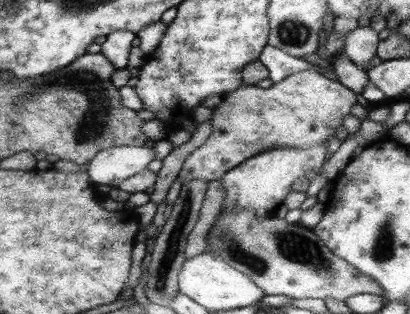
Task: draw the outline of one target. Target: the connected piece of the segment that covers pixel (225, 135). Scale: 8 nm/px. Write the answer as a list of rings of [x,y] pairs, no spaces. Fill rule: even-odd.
[[[303,70],[288,76],[274,84],[271,88],[244,84],[235,92],[228,92],[224,102],[214,111],[212,127],[215,134],[208,143],[195,151],[185,163],[184,171],[179,175],[182,187],[191,179],[205,179],[214,181],[223,179],[233,169],[245,161],[274,148],[311,148],[327,144],[330,137],[335,135],[338,127],[343,125],[344,119],[352,115],[358,101],[358,92],[345,86],[342,81],[336,82],[324,74],[314,70]]]

